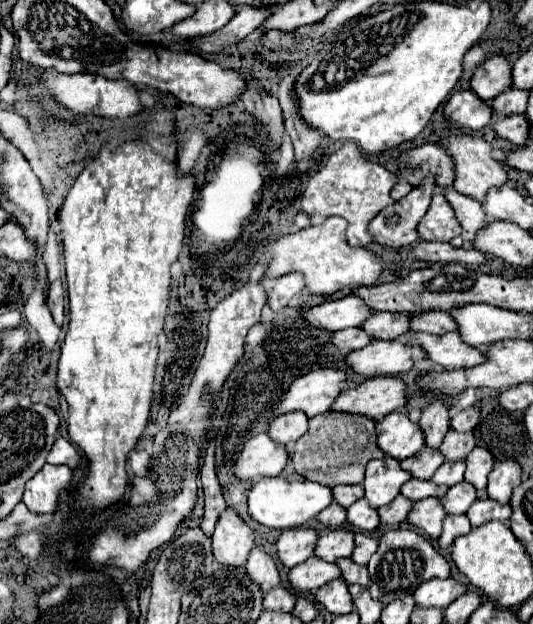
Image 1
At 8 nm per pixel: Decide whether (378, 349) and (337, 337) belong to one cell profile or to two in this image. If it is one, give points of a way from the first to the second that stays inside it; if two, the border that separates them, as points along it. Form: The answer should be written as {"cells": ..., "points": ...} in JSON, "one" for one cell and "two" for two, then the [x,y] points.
{"cells":"two","points":[[345,353],[350,353],[352,350],[359,350],[360,348],[365,348],[368,344],[370,344],[370,342],[372,342],[373,339]]}

